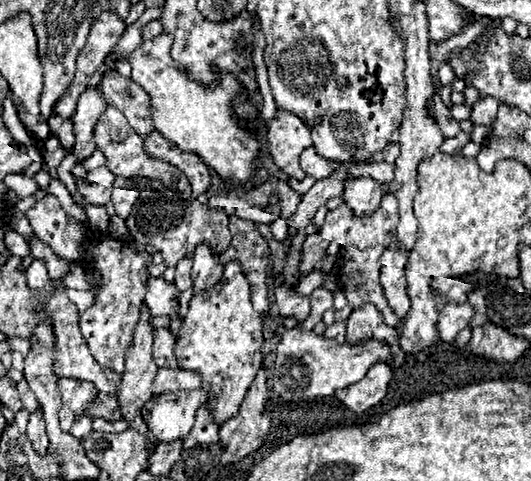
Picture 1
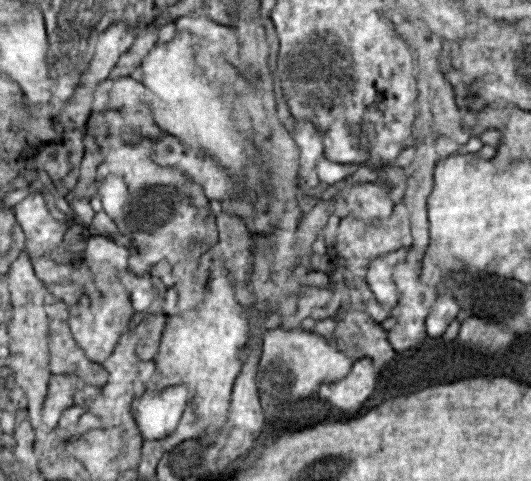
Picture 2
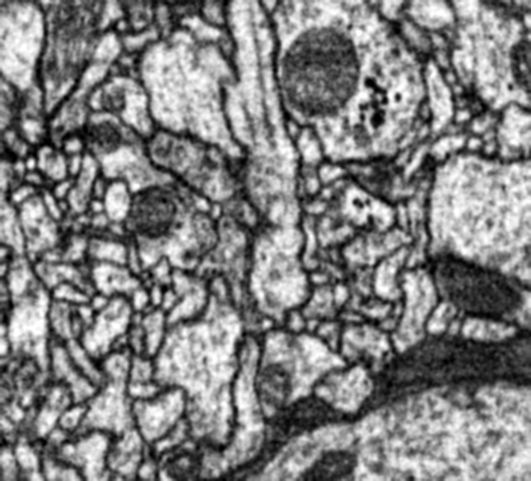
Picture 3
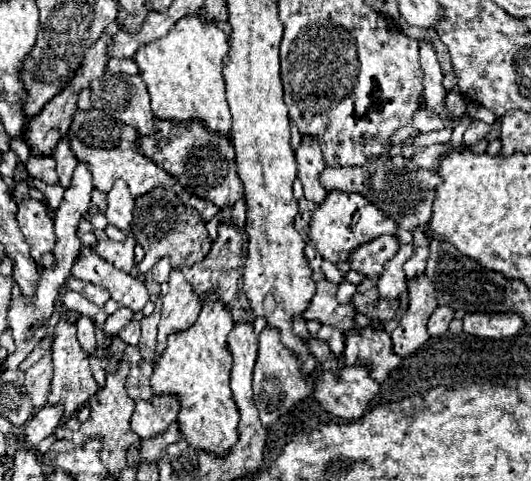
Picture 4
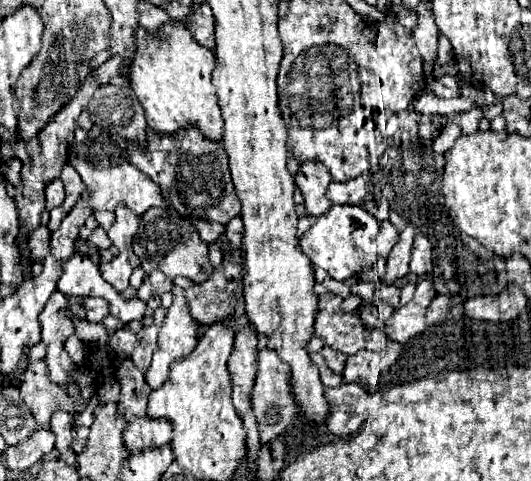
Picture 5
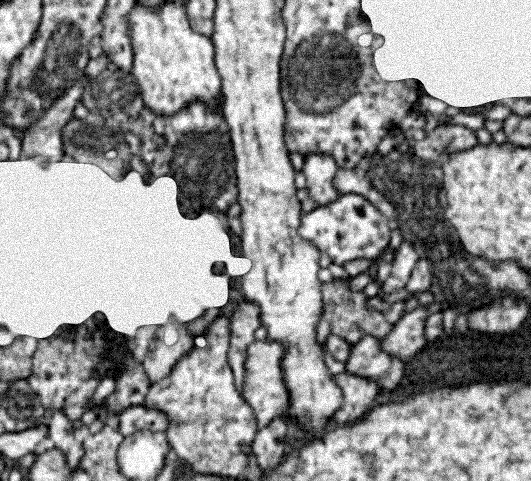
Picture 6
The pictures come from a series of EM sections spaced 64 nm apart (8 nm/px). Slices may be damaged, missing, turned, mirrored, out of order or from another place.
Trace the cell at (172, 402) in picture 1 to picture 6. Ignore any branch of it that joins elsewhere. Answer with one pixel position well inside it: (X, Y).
(137, 418)

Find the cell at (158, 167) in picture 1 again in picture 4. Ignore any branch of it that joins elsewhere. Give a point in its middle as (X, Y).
(110, 148)

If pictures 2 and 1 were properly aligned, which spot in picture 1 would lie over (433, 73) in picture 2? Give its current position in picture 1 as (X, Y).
(419, 69)

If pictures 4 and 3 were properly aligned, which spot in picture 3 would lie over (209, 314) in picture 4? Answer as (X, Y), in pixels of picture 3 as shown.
(214, 316)

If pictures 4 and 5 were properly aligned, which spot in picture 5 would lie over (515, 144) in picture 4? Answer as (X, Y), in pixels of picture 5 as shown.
(514, 127)

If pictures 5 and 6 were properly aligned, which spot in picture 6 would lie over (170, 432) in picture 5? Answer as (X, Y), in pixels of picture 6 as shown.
(171, 418)

